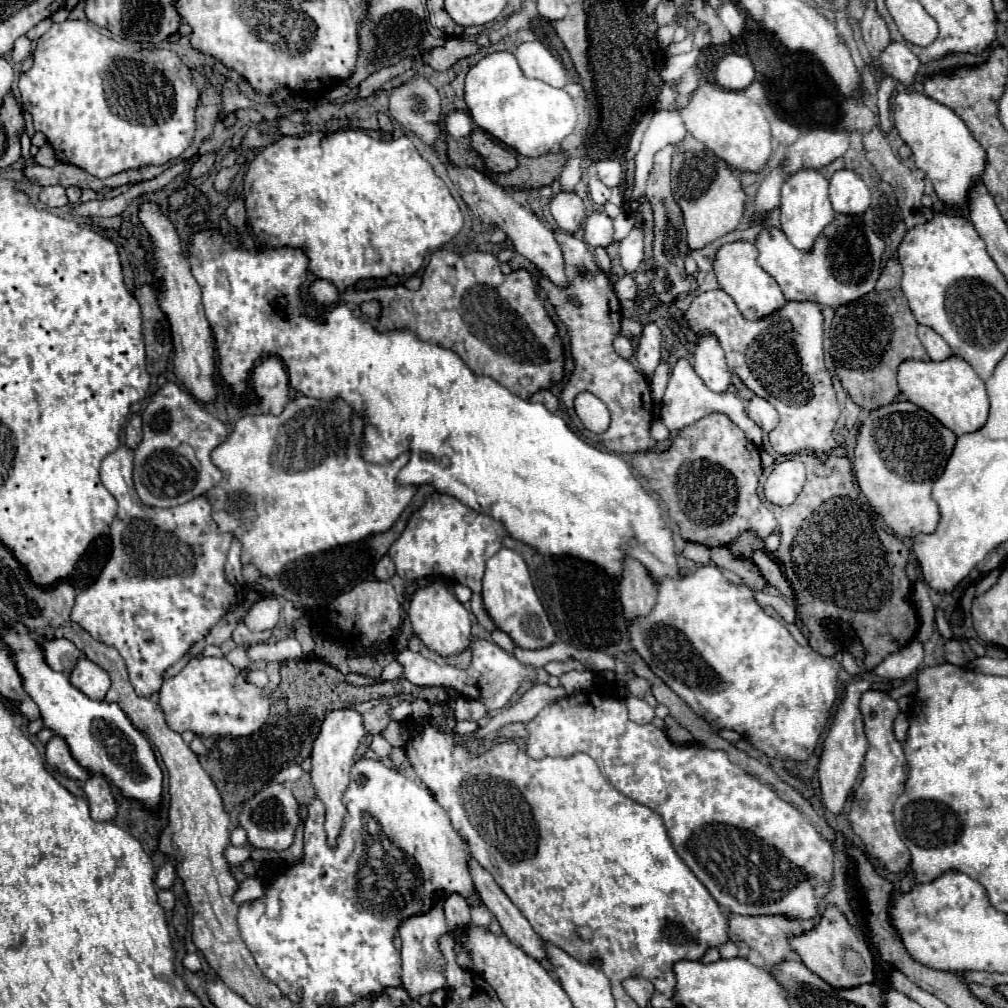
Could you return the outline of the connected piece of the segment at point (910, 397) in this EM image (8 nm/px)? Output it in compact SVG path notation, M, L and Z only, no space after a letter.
M955 355L947 357L945 361L905 359L897 369L897 381L899 391L907 401L941 419L941 423L945 423L945 427L949 427L957 437L969 431L977 431L977 427L985 425L989 413L985 383L965 359Z

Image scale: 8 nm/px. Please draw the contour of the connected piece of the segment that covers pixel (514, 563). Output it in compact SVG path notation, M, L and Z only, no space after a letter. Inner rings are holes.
M503 547L487 561L483 575L483 605L495 627L505 631L521 649L545 649L557 641L545 609L533 589L527 565L523 557L511 549Z

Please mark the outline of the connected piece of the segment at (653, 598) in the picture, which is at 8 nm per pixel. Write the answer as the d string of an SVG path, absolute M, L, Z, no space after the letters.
M635 559L625 561L623 579L619 583L619 599L627 621L649 615L657 603L657 589L651 575Z

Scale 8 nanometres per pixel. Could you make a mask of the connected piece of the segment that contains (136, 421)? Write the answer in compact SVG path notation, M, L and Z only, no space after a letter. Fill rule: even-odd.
M133 415L133 417L131 417L131 421L129 421L129 425L125 427L125 445L127 445L127 447L135 449L135 447L137 447L137 443L141 441L141 435L143 435L141 425L143 425L141 415Z

